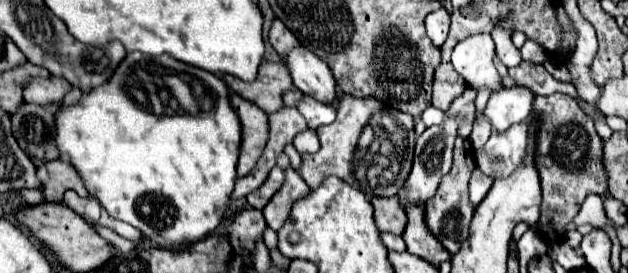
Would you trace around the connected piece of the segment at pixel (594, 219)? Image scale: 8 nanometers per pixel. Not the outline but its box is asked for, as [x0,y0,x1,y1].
[575,194,612,226]

